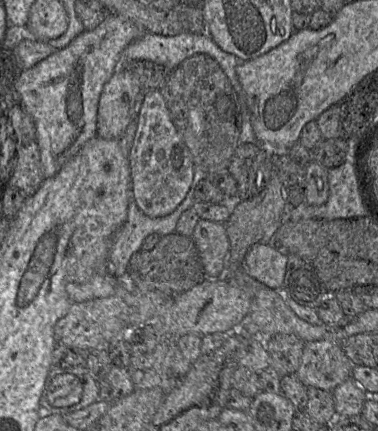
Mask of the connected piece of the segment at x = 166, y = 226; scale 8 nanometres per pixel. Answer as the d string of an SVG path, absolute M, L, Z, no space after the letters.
M194 165L193 181L185 199L174 212L164 217L150 218L138 208L134 198L130 200L128 205L127 219L125 223L114 233L109 250L109 272L117 280L126 280L126 271L130 258L134 253L142 250L142 243L148 235L156 233L162 237L175 232L176 224L181 214L187 209L191 208L195 203L194 193L196 186L201 180L207 179L209 177L210 175L203 167Z

